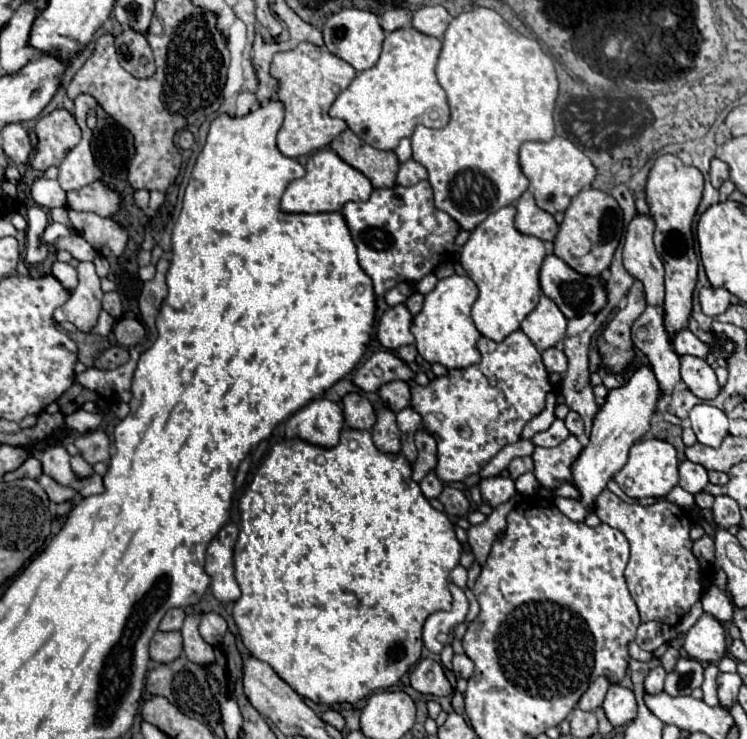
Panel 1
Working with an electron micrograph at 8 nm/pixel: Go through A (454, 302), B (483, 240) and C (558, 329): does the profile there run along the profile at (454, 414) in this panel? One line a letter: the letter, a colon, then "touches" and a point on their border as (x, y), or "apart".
A: touches (473, 363)
B: touches (503, 339)
C: touches (530, 340)

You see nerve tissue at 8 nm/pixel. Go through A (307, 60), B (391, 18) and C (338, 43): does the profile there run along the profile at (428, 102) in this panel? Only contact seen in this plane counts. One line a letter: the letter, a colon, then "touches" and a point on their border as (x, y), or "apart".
A: touches (335, 99)
B: touches (398, 28)
C: touches (378, 56)

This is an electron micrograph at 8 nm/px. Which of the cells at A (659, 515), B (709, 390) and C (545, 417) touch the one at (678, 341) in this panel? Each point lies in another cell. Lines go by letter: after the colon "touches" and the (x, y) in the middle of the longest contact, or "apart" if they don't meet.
A: apart
B: touches (693, 355)
C: apart

